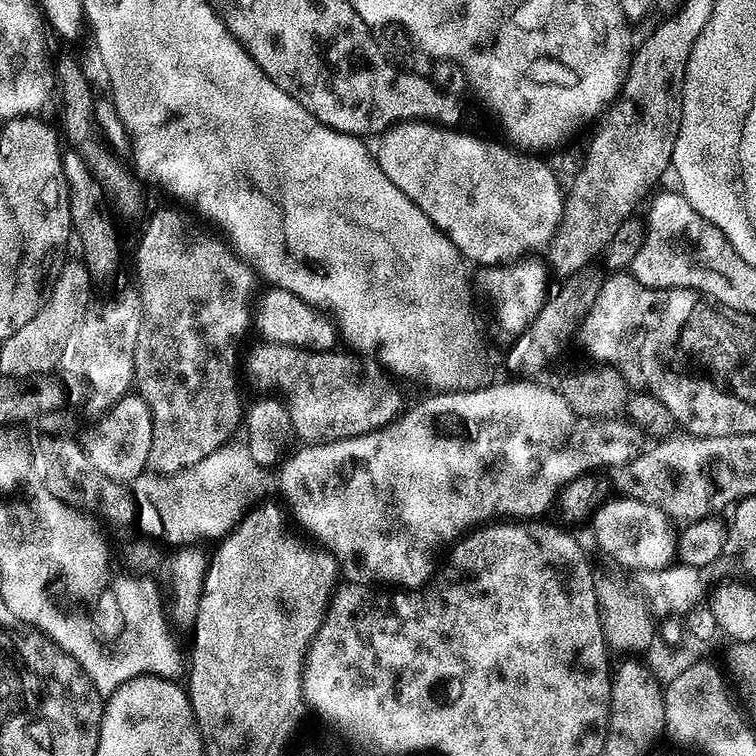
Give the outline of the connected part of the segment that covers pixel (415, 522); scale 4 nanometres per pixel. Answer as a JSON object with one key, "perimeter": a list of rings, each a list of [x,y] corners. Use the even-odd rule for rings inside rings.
{"perimeter":[[[516,378],[513,379],[513,384],[499,384],[499,382],[493,382],[488,385],[487,388],[479,388],[473,392],[442,392],[439,394],[432,394],[429,400],[424,400],[421,404],[416,405],[414,408],[409,407],[407,411],[403,413],[399,418],[392,421],[391,424],[386,425],[384,428],[379,428],[374,430],[370,434],[362,434],[361,436],[355,436],[354,438],[346,438],[345,440],[335,440],[329,444],[310,444],[304,447],[301,447],[301,452],[293,451],[291,455],[287,457],[279,465],[278,468],[278,492],[281,492],[284,495],[283,503],[287,505],[290,509],[292,507],[291,515],[294,517],[296,515],[295,523],[299,525],[301,529],[306,528],[310,533],[311,537],[314,537],[323,547],[327,548],[329,552],[332,553],[332,556],[336,560],[338,565],[338,572],[345,581],[354,583],[354,584],[367,584],[369,586],[391,586],[396,590],[415,590],[418,588],[424,587],[429,580],[432,579],[434,573],[437,571],[438,564],[435,564],[436,555],[440,551],[443,553],[445,549],[449,546],[456,543],[457,540],[461,539],[469,530],[475,530],[481,526],[487,525],[489,522],[495,521],[497,518],[540,518],[544,511],[548,507],[553,507],[554,501],[557,499],[558,493],[564,487],[565,484],[568,484],[570,481],[578,478],[584,473],[595,473],[597,470],[613,470],[618,467],[622,467],[626,463],[630,463],[632,460],[638,458],[641,453],[645,451],[646,443],[646,433],[644,429],[639,428],[634,423],[629,422],[624,418],[601,418],[599,420],[589,420],[587,416],[577,416],[575,410],[569,406],[565,400],[562,398],[562,394],[555,388],[547,388],[544,384],[536,384],[535,379],[532,378]]]}

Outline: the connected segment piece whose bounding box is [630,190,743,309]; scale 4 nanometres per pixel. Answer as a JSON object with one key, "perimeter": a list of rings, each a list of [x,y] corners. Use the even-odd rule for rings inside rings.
{"perimeter":[[[679,190],[659,192],[655,193],[657,196],[648,204],[648,228],[646,224],[642,232],[640,249],[638,254],[634,254],[630,275],[638,282],[642,282],[642,286],[681,288],[697,292],[709,302],[712,302],[715,296],[720,296],[716,304],[724,300],[719,307],[725,309],[728,305],[728,296],[732,296],[732,300],[740,296],[742,257],[725,239],[719,241],[716,256],[708,252],[712,248],[712,243],[718,240],[712,224],[706,222],[706,218],[702,218],[698,210],[690,206],[690,202],[686,202],[686,198]]]}

